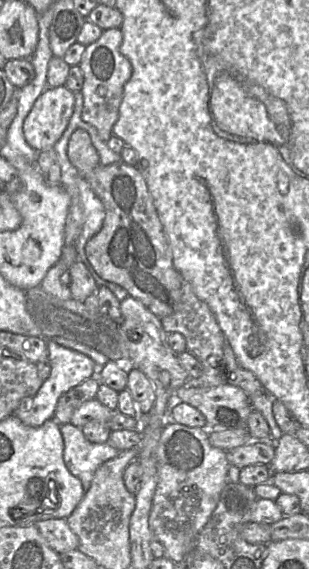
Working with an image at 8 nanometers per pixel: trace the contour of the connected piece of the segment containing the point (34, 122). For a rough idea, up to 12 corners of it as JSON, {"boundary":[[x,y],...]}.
{"boundary":[[47,87],[23,123],[36,151],[53,149],[74,93]]}

